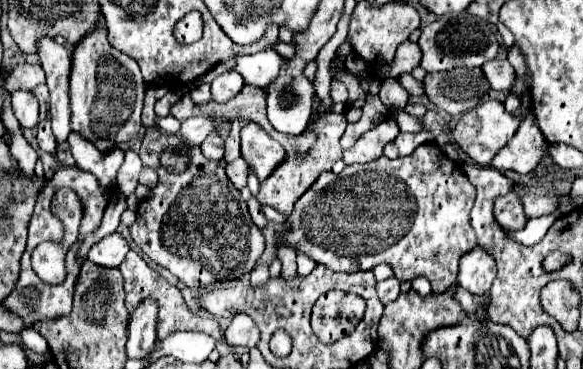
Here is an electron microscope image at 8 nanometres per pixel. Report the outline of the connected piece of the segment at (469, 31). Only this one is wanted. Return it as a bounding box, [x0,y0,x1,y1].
[419,17,499,73]

